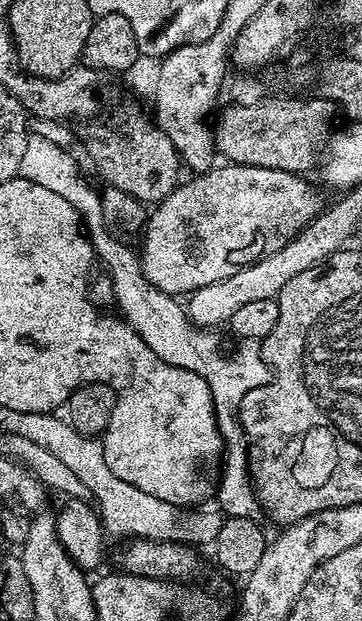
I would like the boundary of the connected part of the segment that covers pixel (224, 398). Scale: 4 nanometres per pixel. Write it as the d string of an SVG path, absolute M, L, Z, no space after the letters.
M29 136L26 151L22 154L19 176L30 179L30 183L38 183L38 187L46 187L54 191L54 195L62 195L66 203L76 209L76 214L91 240L97 258L112 269L112 296L119 316L127 321L128 326L138 334L142 343L150 347L158 355L158 359L168 361L180 369L196 373L203 384L210 387L216 407L216 422L220 427L220 438L224 441L222 450L222 475L218 485L219 510L227 517L246 518L251 521L263 520L263 506L256 497L255 486L251 475L250 439L244 433L240 422L240 404L242 399L254 387L266 385L272 379L272 369L260 357L260 342L241 340L240 350L233 357L227 357L220 350L220 341L213 330L202 329L193 325L188 317L187 308L180 305L171 293L163 293L154 288L146 279L140 254L131 249L124 241L119 241L104 216L104 208L100 202L101 194L92 190L92 185L80 174L80 165L59 145L48 137Z

